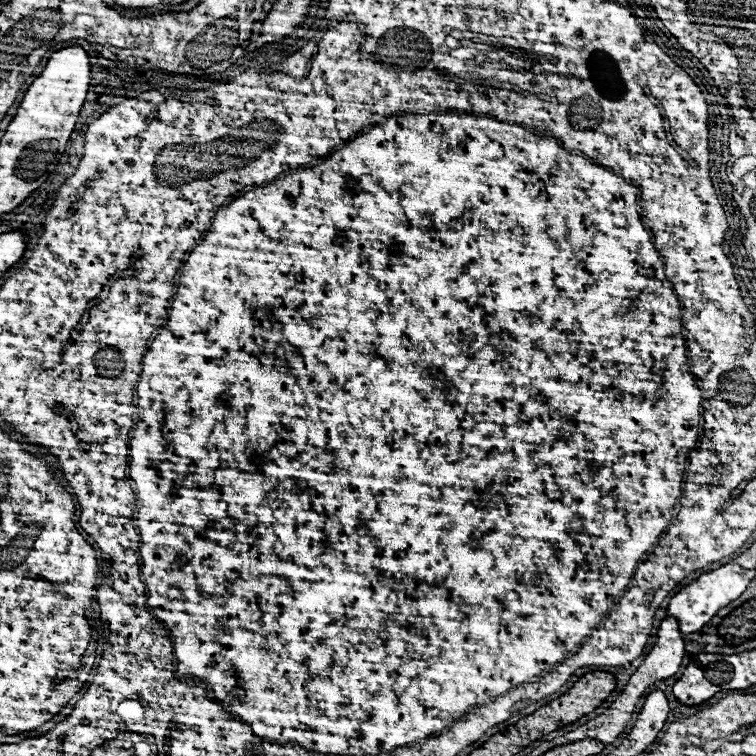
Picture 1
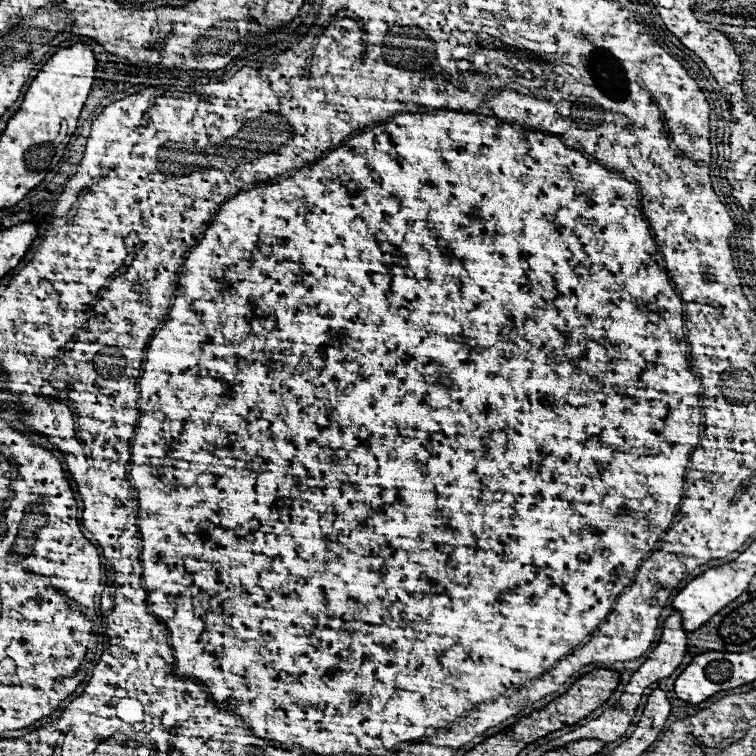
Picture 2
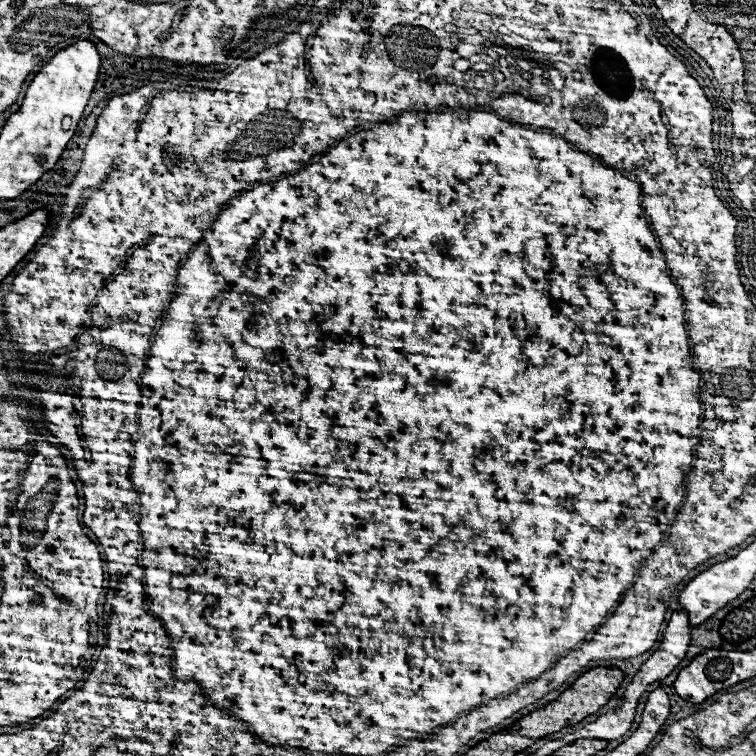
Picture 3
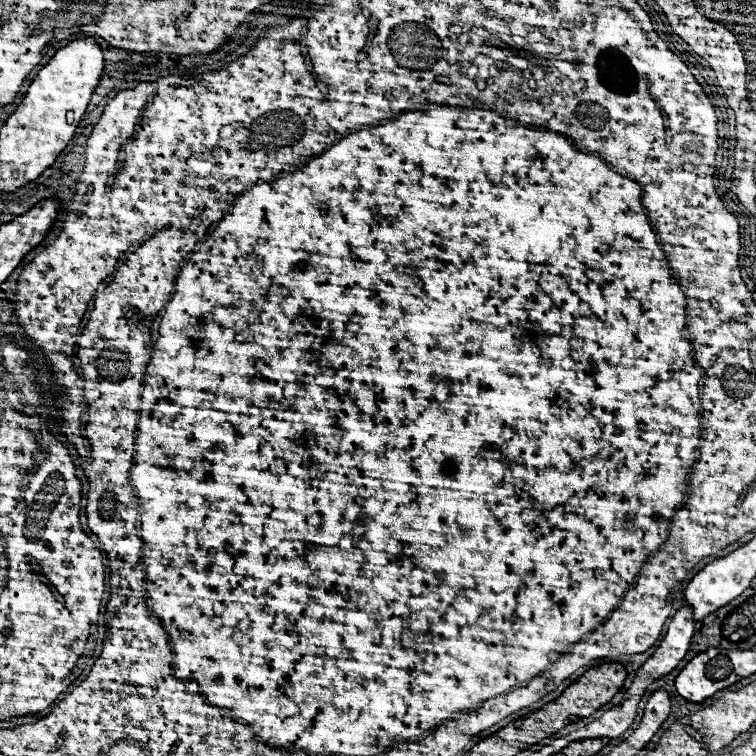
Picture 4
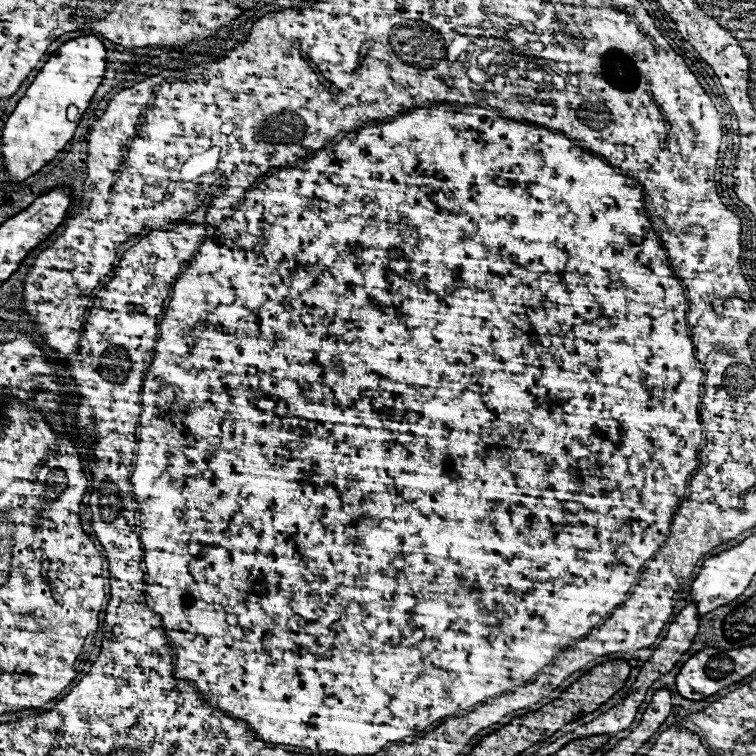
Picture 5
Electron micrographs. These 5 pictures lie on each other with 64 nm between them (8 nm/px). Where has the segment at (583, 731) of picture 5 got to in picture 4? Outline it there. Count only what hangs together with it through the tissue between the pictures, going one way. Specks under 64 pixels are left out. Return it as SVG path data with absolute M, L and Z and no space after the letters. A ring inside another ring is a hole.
M628 698L624 700L624 704L606 710L598 720L580 728L580 734L584 738L618 738L632 726L634 716L636 716L634 698Z

